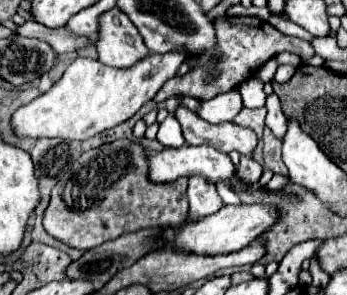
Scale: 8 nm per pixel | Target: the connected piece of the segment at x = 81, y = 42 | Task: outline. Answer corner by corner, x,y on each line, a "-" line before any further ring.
28,20
22,26
18,26
16,32
18,32
18,36
34,36
38,40
48,42
56,54
72,52
76,48
86,46
88,42
94,42
94,38
74,36
66,28
48,28
48,26
42,26
42,24
34,22
34,20

